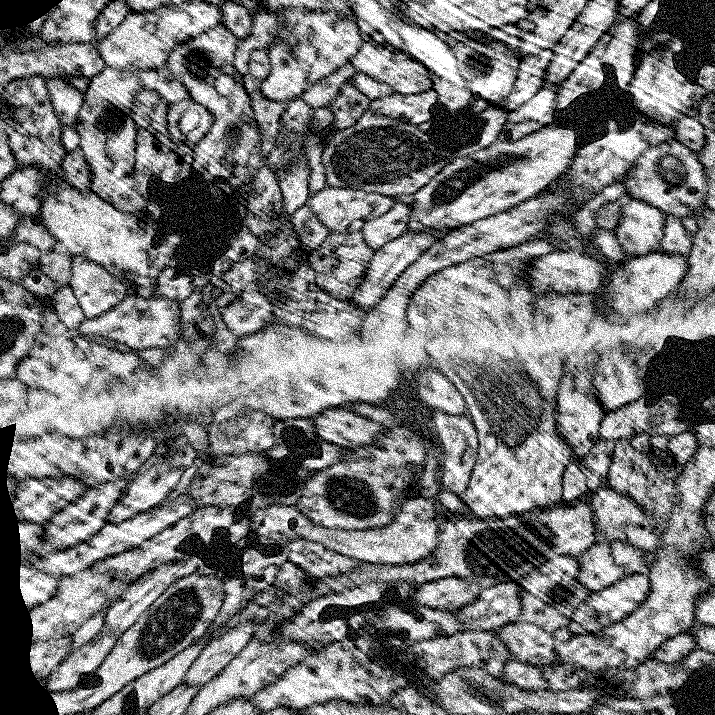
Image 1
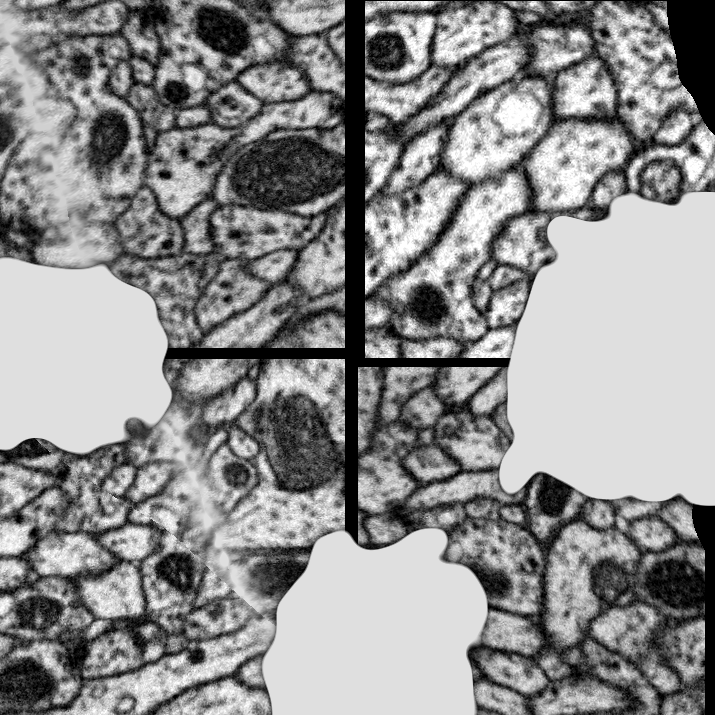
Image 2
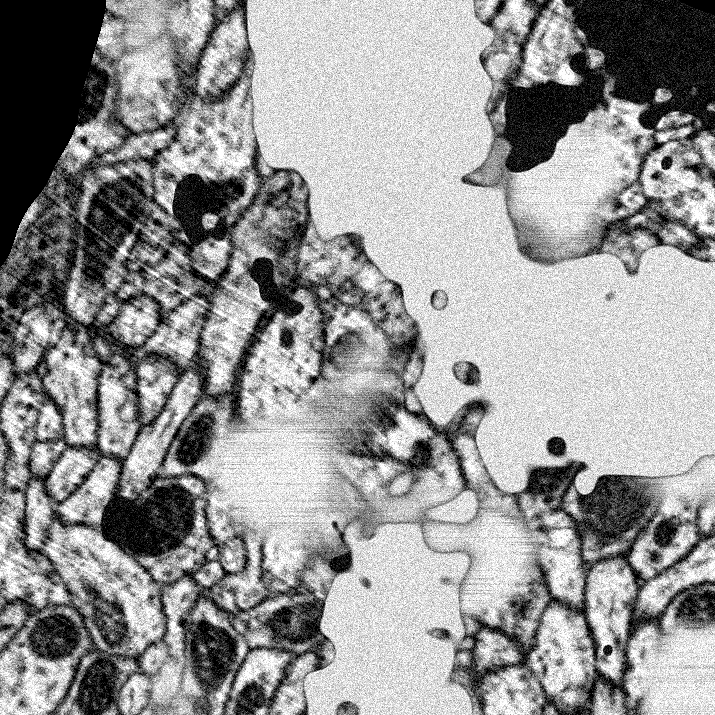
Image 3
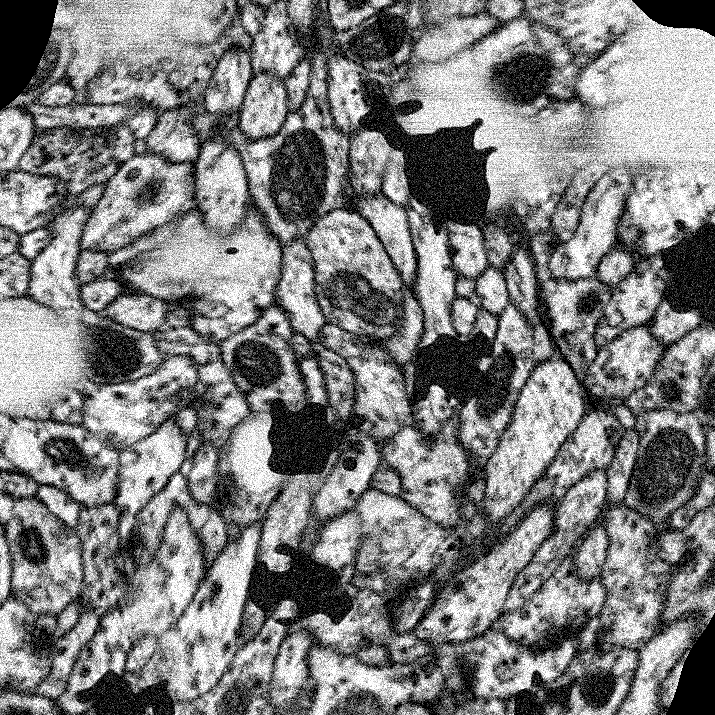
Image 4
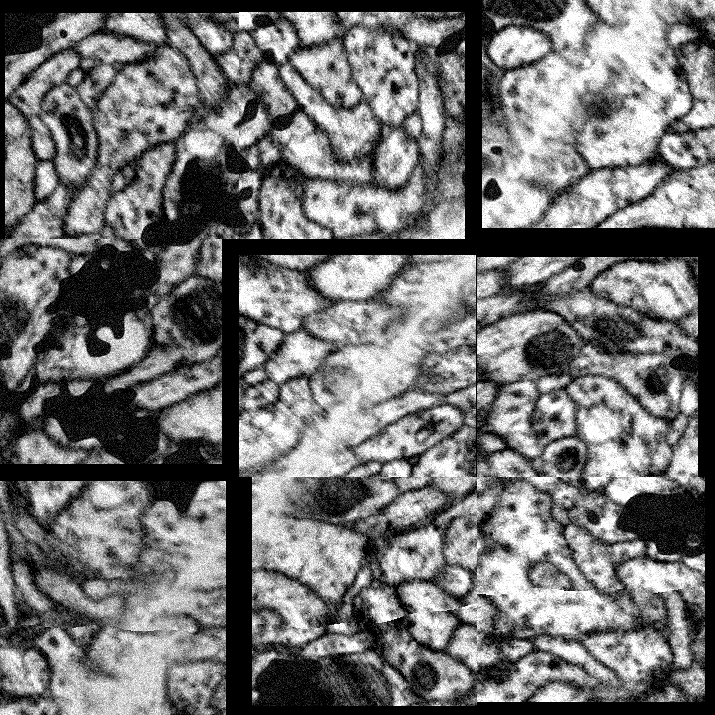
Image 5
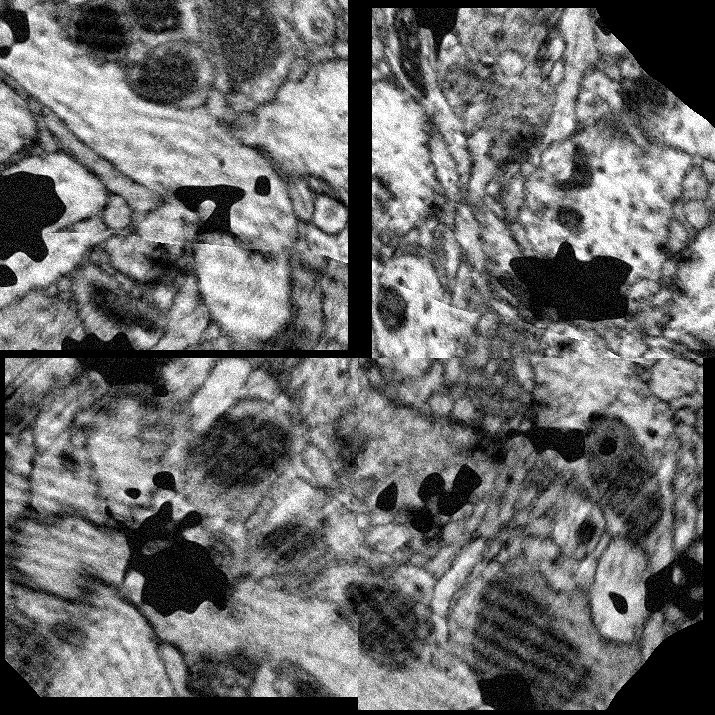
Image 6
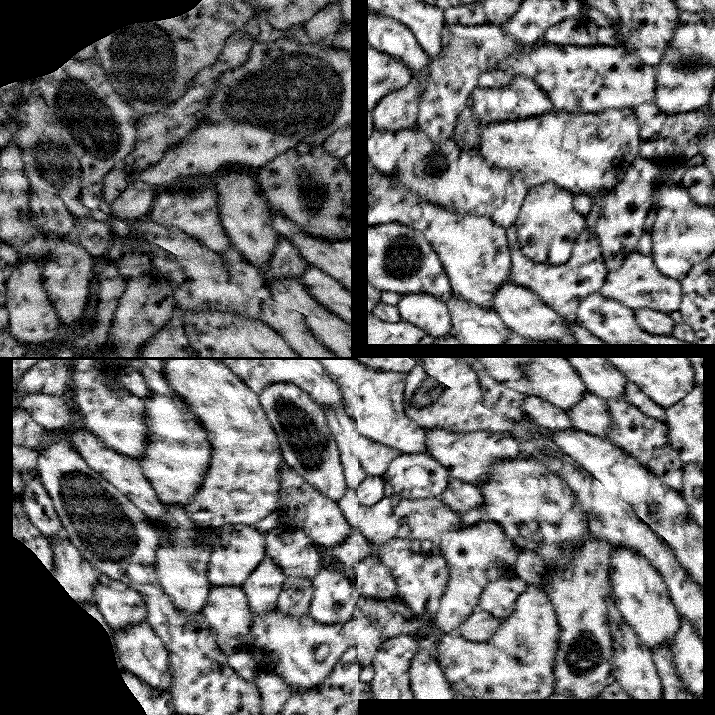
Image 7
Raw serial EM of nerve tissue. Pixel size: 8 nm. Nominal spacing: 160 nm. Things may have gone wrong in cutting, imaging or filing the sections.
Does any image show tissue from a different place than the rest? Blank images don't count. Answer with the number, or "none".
6

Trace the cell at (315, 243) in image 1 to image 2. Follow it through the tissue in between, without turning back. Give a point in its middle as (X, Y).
(194, 221)

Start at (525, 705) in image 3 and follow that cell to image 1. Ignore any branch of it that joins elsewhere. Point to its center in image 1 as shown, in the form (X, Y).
(666, 82)

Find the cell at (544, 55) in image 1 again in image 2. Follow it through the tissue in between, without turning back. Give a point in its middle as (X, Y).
(207, 39)

